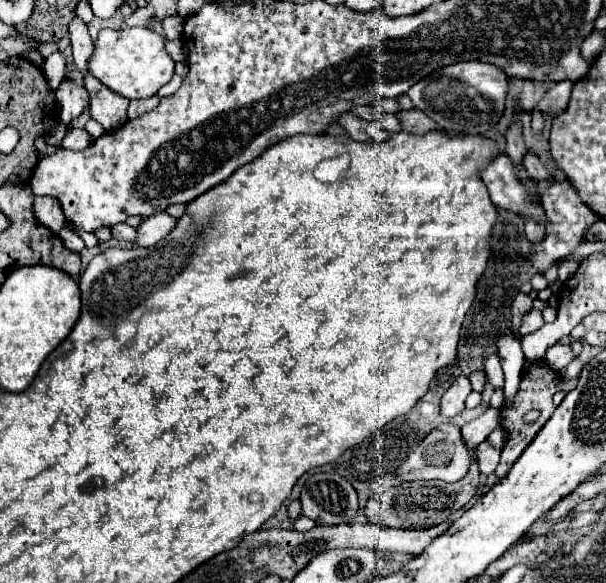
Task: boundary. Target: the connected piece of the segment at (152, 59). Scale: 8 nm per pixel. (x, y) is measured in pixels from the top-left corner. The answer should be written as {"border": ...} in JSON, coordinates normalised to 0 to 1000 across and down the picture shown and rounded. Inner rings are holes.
{"border":[[[218,46],[205,53],[168,50],[145,101],[145,122],[188,160],[208,170],[238,170],[254,163],[271,142],[281,139],[287,105],[271,84],[271,67],[244,46]]]}

